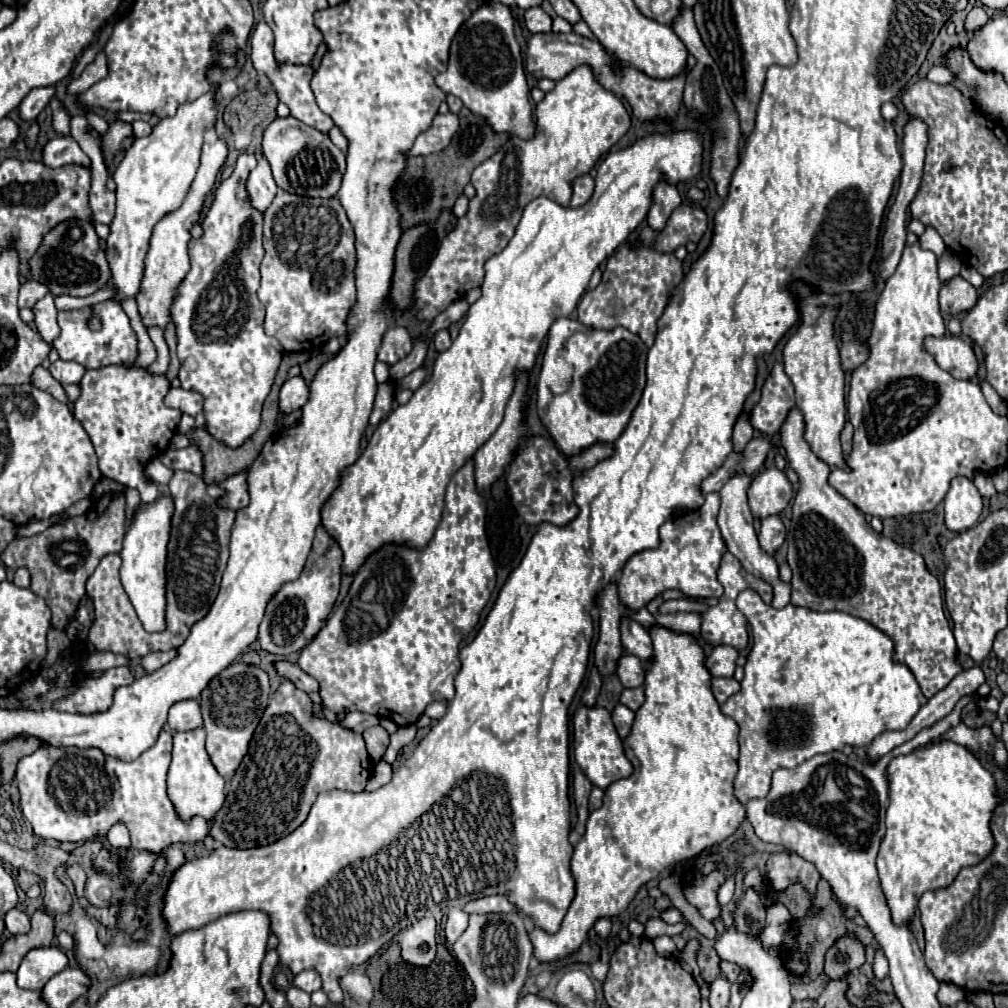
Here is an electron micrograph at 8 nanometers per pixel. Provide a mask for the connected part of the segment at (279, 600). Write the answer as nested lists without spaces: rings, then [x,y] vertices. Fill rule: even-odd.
[[[318,527],[312,553],[308,555],[302,575],[296,581],[282,585],[282,589],[270,599],[266,607],[266,615],[264,621],[260,623],[260,635],[258,635],[262,649],[274,655],[290,655],[304,649],[318,635],[318,631],[326,625],[326,619],[338,597],[342,579],[340,559],[342,551],[332,543],[328,533],[322,527]]]

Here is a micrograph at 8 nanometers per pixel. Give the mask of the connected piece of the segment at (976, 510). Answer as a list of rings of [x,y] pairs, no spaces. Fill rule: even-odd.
[[[954,477],[944,497],[946,527],[950,531],[966,531],[974,527],[982,515],[982,495],[968,477]]]

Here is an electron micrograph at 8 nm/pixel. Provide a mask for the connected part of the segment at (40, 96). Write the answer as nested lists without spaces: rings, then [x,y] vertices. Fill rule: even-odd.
[[[36,87],[36,89],[32,89],[30,95],[26,95],[24,101],[20,103],[20,117],[26,119],[26,121],[36,119],[38,113],[50,103],[54,93],[56,93],[54,87]]]

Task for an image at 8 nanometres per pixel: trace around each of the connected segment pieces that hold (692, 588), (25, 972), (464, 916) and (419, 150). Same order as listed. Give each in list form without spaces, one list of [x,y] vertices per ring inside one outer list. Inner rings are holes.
[[[708,493],[700,509],[678,515],[678,519],[668,519],[660,527],[660,545],[654,549],[644,549],[632,555],[618,577],[618,595],[624,605],[648,605],[666,589],[678,589],[688,597],[720,597],[722,587],[718,587],[716,571],[722,555],[726,553],[726,543],[720,535],[716,517],[720,509],[720,495]]]
[[[36,947],[28,951],[16,971],[22,989],[40,989],[46,981],[68,967],[68,955],[60,947]]]
[[[450,909],[448,921],[446,921],[446,927],[444,927],[448,947],[466,931],[466,927],[468,927],[468,913],[464,913],[462,909]]]
[[[454,113],[436,115],[432,127],[418,135],[410,155],[430,155],[444,151],[450,145],[456,131],[458,131],[458,117]]]

